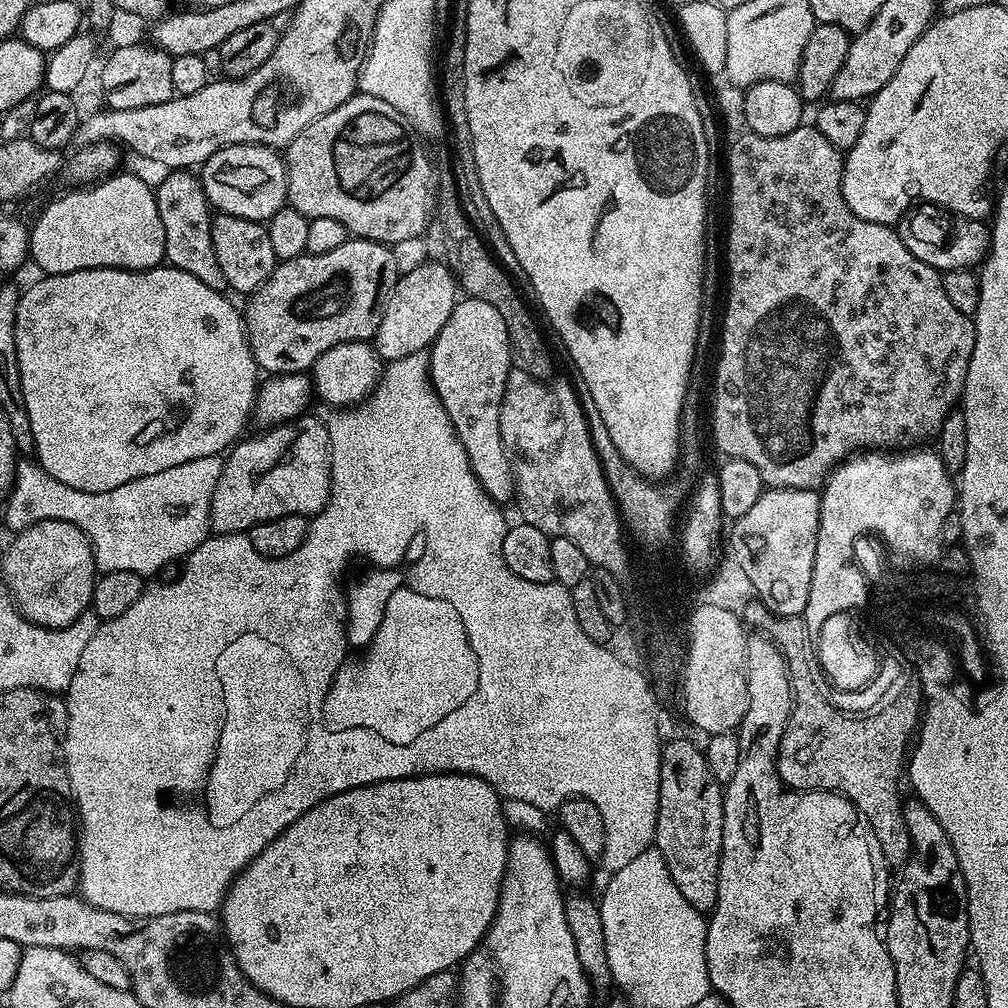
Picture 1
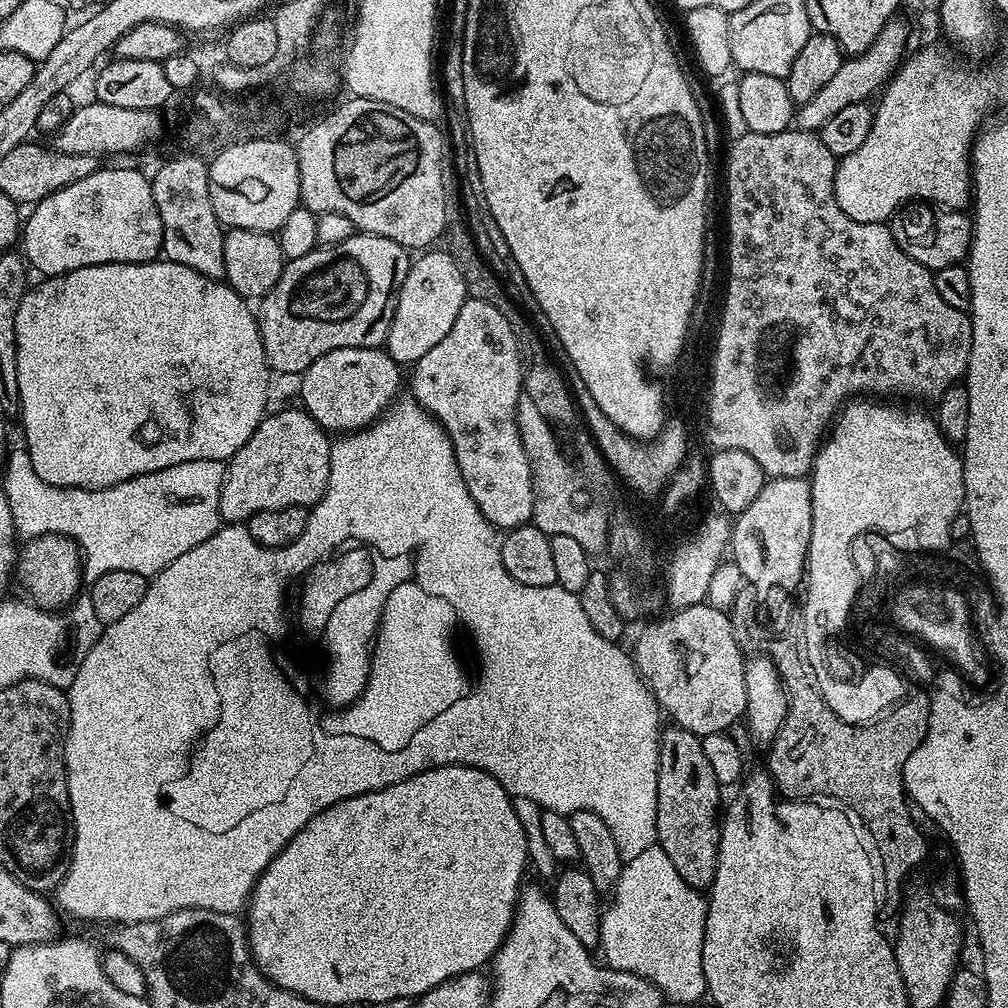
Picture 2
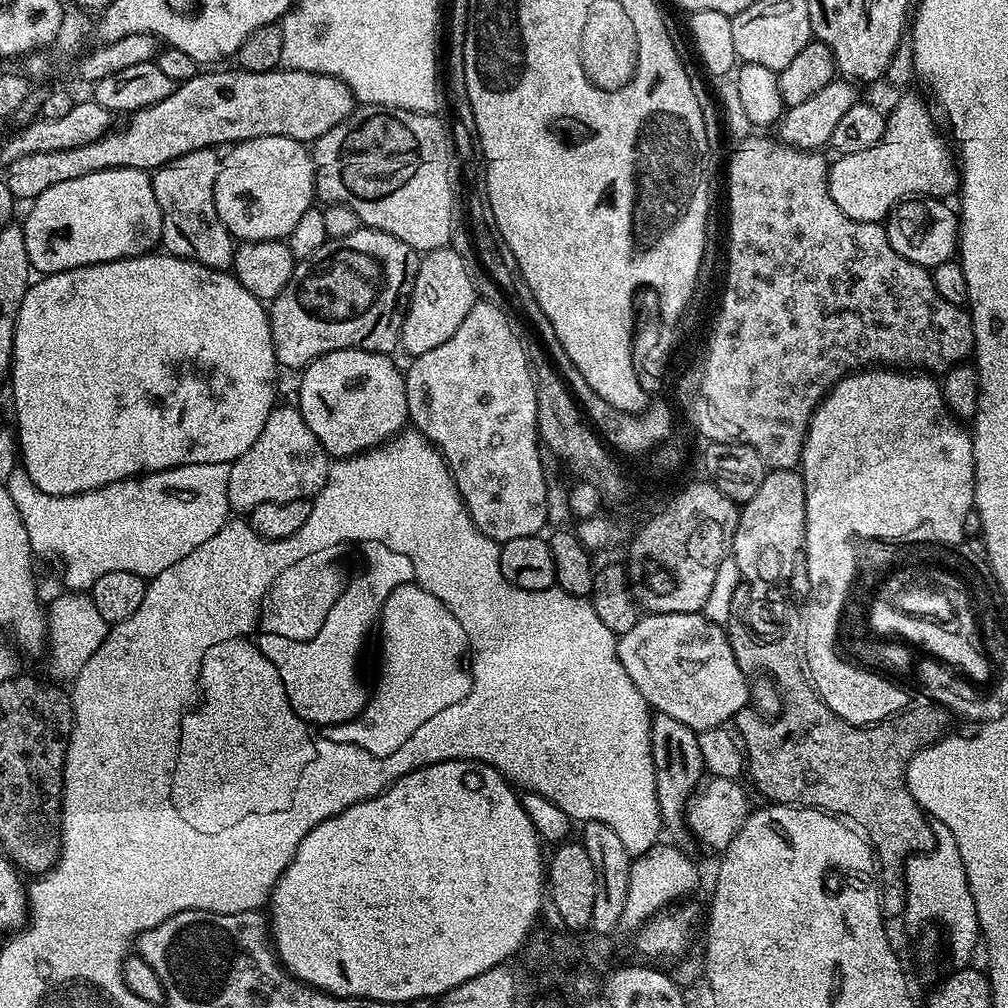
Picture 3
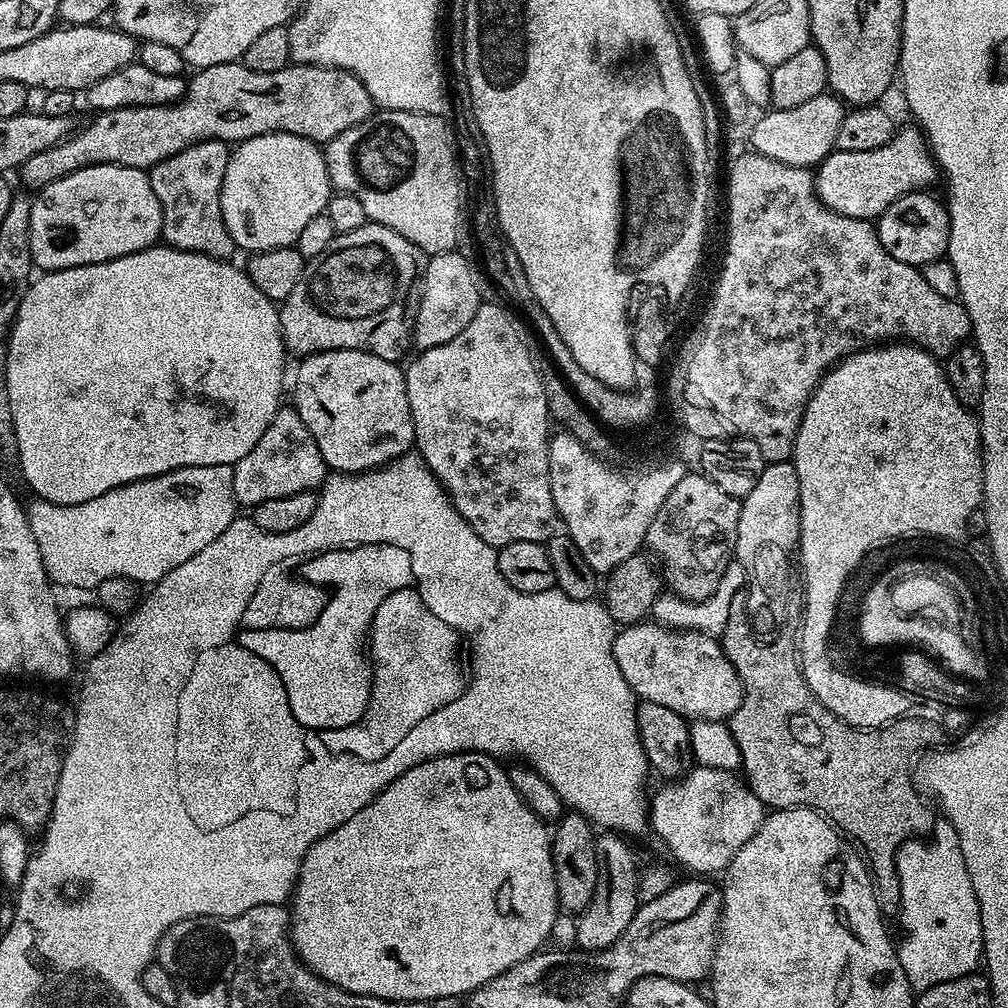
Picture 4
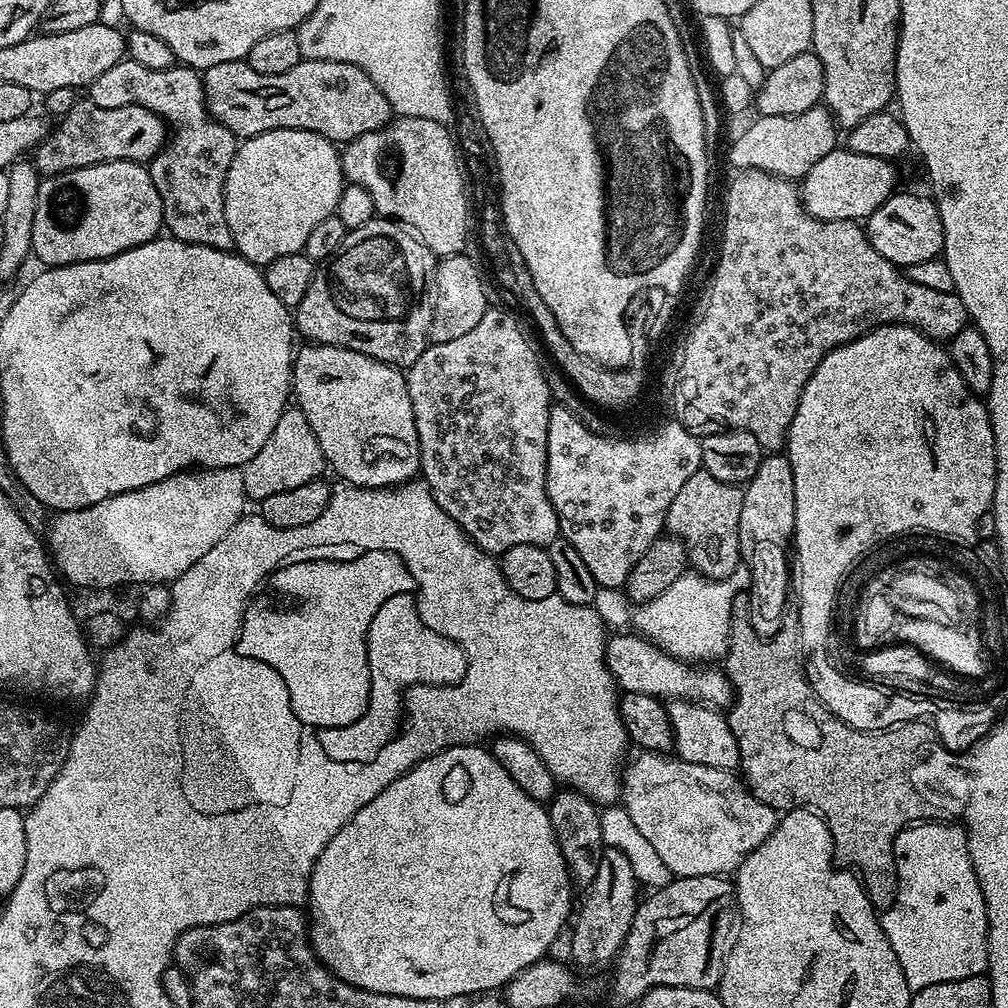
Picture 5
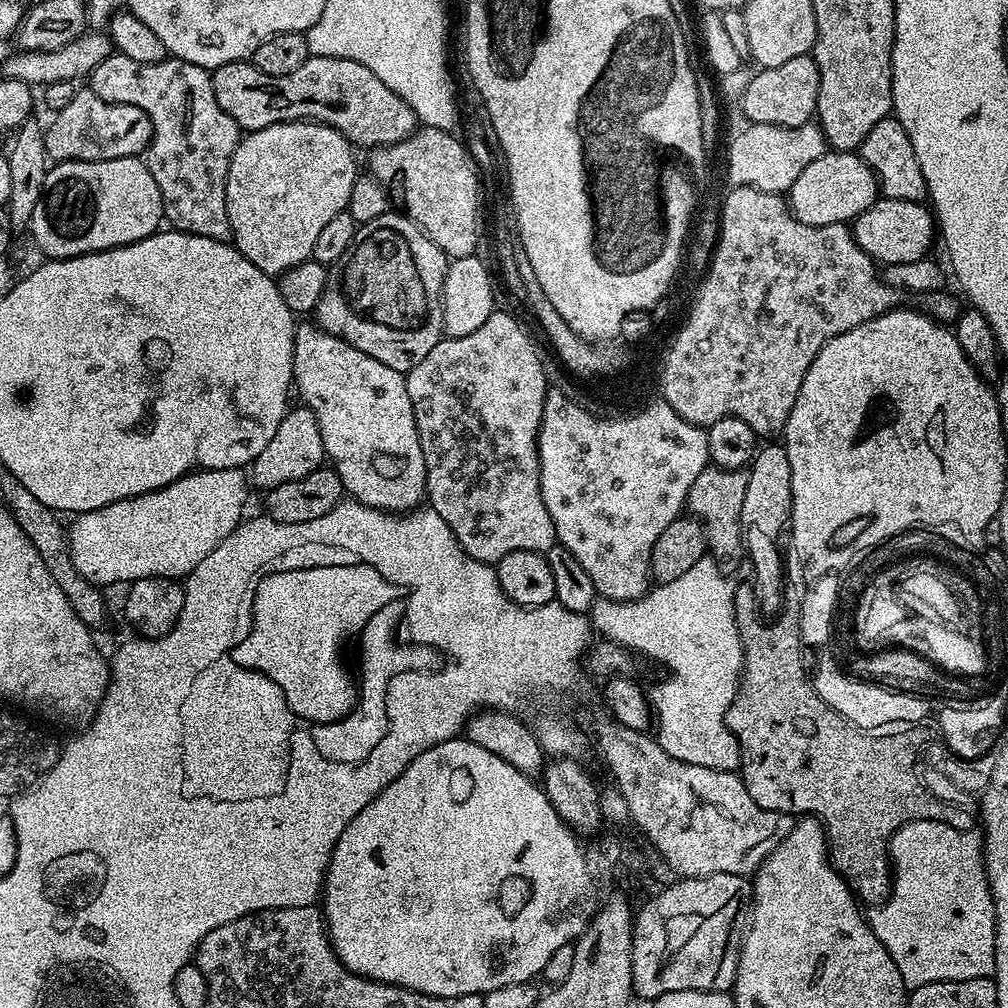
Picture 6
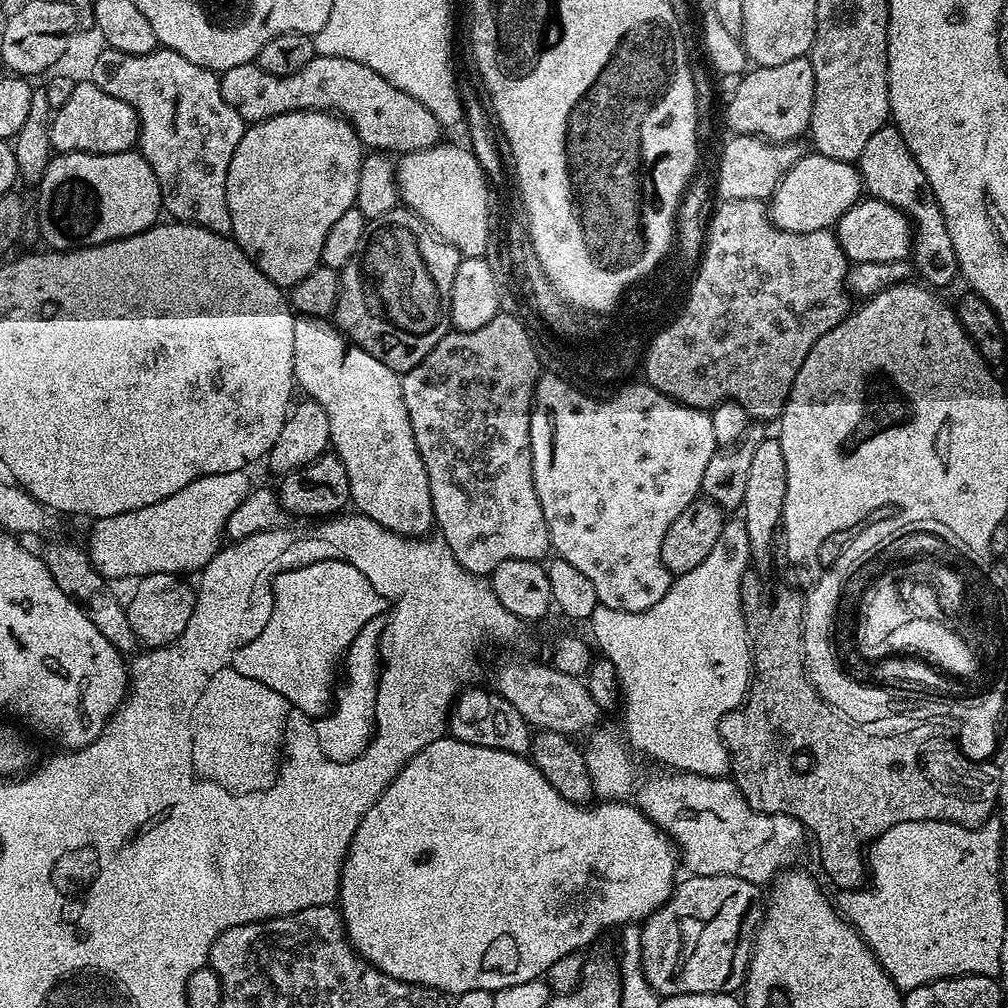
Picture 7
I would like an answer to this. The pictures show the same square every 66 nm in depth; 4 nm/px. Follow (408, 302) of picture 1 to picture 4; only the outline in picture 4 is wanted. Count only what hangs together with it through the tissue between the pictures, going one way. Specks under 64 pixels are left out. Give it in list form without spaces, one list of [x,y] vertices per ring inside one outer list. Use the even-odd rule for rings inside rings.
[[[456,250],[437,252],[424,265],[422,291],[415,309],[416,322],[412,325],[412,338],[417,349],[442,346],[442,342],[450,342],[450,338],[462,334],[481,306],[480,288],[472,277],[472,268],[467,258],[458,253]]]

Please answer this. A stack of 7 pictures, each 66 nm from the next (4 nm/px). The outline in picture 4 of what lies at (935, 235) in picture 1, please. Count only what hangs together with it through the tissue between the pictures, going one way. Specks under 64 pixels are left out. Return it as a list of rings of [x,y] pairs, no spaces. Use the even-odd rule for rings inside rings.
[[[928,190],[908,192],[895,200],[878,218],[876,233],[880,235],[882,246],[898,258],[898,262],[923,266],[941,259],[948,251],[950,222],[943,199],[935,200]]]

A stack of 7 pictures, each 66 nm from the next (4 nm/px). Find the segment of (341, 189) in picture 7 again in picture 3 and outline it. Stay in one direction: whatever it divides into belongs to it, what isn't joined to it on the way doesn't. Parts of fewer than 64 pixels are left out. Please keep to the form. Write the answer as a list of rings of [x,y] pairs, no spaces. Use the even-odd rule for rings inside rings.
[[[263,136],[253,140],[241,140],[238,144],[233,144],[227,149],[228,153],[223,153],[220,161],[220,169],[214,182],[214,206],[218,210],[218,218],[226,226],[226,230],[233,238],[240,242],[251,242],[254,240],[284,240],[298,226],[298,218],[306,214],[308,208],[313,207],[314,197],[316,196],[316,168],[312,165],[312,153],[307,143],[286,138],[285,136]]]

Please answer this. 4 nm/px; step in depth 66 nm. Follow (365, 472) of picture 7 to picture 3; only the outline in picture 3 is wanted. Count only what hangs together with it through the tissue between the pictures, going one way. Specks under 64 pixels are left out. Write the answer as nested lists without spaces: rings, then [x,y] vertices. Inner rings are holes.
[[[343,348],[322,354],[317,360],[311,360],[307,368],[299,373],[300,413],[306,426],[310,426],[329,457],[343,458],[377,447],[405,431],[409,419],[404,372],[392,359],[391,355],[383,352]]]

